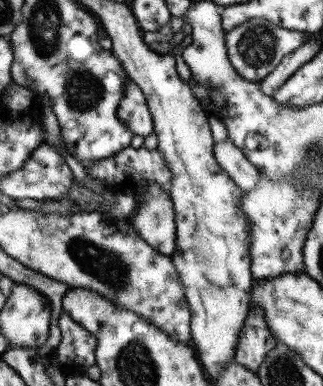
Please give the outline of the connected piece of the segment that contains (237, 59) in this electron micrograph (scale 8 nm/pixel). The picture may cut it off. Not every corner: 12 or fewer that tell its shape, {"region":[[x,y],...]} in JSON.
{"region":[[265,18],[224,32],[230,66],[258,83],[303,32]]}

